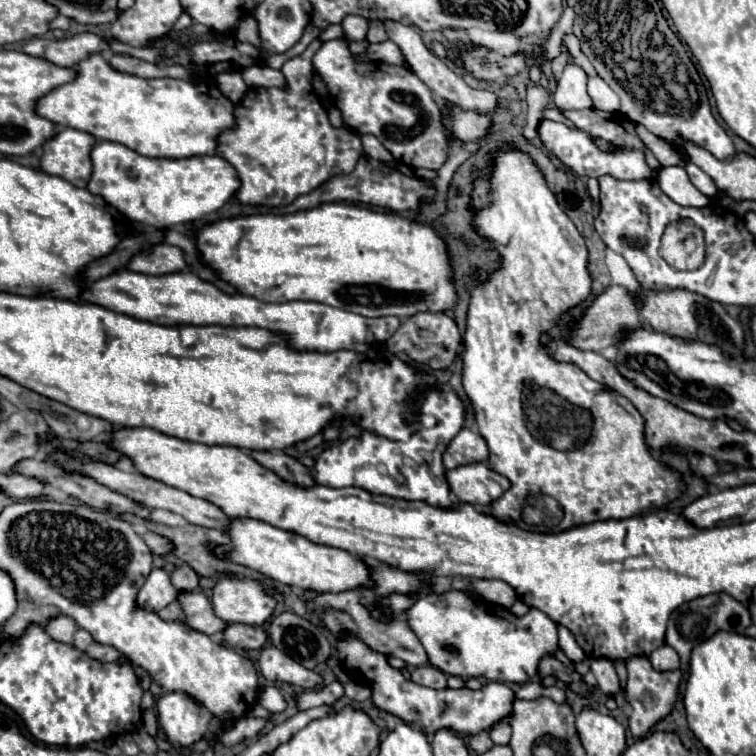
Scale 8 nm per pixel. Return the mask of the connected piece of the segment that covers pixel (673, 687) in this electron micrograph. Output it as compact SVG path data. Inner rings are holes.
M633 656L626 661L628 668L628 688L626 688L626 698L628 704L632 706L630 714L630 730L634 738L642 738L660 718L664 718L678 696L678 684L680 684L680 670L676 672L654 672L646 656Z

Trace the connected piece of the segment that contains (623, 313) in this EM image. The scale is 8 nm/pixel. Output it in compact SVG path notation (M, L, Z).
M608 286L602 294L598 294L592 304L584 310L584 316L572 324L566 326L568 330L568 338L566 342L574 348L580 348L580 350L589 350L584 352L598 352L602 358L610 360L615 367L616 354L618 352L618 346L620 346L620 328L638 328L638 326L644 326L638 312L636 312L636 306L634 306L634 296L632 292L628 292L626 288L622 286Z

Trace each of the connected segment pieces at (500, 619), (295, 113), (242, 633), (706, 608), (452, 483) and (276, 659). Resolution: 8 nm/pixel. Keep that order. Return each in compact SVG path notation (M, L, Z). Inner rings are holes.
M458 590L422 596L406 614L410 628L428 652L430 664L464 680L486 678L492 682L522 684L536 676L536 660L540 660L544 652L554 654L558 648L558 626L538 608L530 608L526 616L514 616L498 604L472 600ZM446 644L454 644L456 652L444 650Z
M320 38L312 40L300 56L288 60L282 66L282 74L286 76L288 90L250 88L246 92L248 106L246 106L246 98L234 106L234 122L236 124L232 128L222 130L216 140L218 142L216 152L224 160L228 160L238 172L240 188L234 196L244 206L284 208L284 206L292 204L298 196L308 194L310 190L318 188L324 180L336 176L336 172L352 172L352 168L356 166L356 160L362 156L360 136L350 128L332 128L328 122L328 114L314 92L314 86L312 86L314 70L312 70L310 60L316 54L316 50L320 48L320 44L322 44Z
M228 624L224 630L224 638L232 648L244 648L254 650L262 648L268 642L268 634L262 626L250 626L250 624Z
M720 592L720 594L708 594L702 598L696 598L688 604L682 604L680 608L676 608L676 612L672 612L670 620L668 620L668 632L666 632L666 644L672 646L682 664L688 664L688 656L692 652L692 648L704 640L708 640L708 636L712 636L716 630L726 630L726 632L736 632L736 634L744 634L744 630L752 624L750 618L750 610L748 606L744 606L742 602L738 602L736 598Z
M484 462L464 464L446 470L446 480L450 490L462 502L472 506L488 506L510 488L510 482L498 472L490 470Z
M272 644L262 650L258 666L260 666L260 672L264 674L266 680L296 684L296 686L300 686L304 690L312 690L312 688L324 684L324 680L322 680L322 676L318 672L314 672L314 670L302 666L300 662L292 660L286 652L278 650Z

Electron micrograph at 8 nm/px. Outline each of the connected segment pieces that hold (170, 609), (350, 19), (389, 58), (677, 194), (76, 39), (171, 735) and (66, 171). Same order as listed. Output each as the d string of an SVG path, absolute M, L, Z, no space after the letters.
M174 600L174 602L168 604L166 608L162 608L158 614L164 616L164 620L180 620L180 622L186 620L186 614L184 614L184 610L182 610L182 606L180 606L178 600Z
M346 16L342 20L342 28L346 32L346 40L352 42L352 40L364 40L366 38L366 32L368 32L368 20L362 18L362 16Z
M386 40L386 42L380 42L380 44L370 44L366 54L368 54L370 60L376 60L376 62L384 62L384 64L392 64L392 66L406 66L406 68L410 68L410 66L406 64L406 60L404 60L400 48L398 48L392 40Z
M682 166L660 168L656 180L658 180L662 192L680 206L704 208L710 204L710 198L706 198L700 190L694 188L694 184L690 182L690 178Z
M78 34L64 40L46 40L46 38L32 38L24 44L22 52L44 58L60 68L74 68L84 56L90 56L92 52L106 50L108 44L104 38L96 34Z
M182 692L164 694L156 706L158 722L172 744L192 746L210 728L212 714L194 698Z
M60 128L42 144L40 168L48 174L64 176L64 180L76 184L78 188L86 188L92 174L90 150L94 142L96 138L86 132Z

